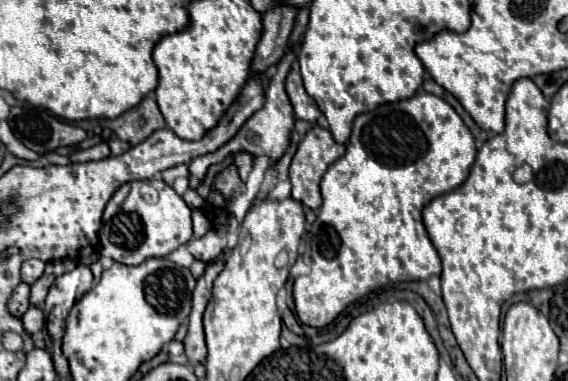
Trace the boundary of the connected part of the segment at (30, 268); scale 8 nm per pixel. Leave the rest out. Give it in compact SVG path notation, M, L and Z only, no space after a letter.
M30 259L30 261L24 261L22 263L22 271L20 271L20 277L22 277L22 283L26 285L32 285L34 281L38 281L44 273L44 261L38 261L38 259Z

